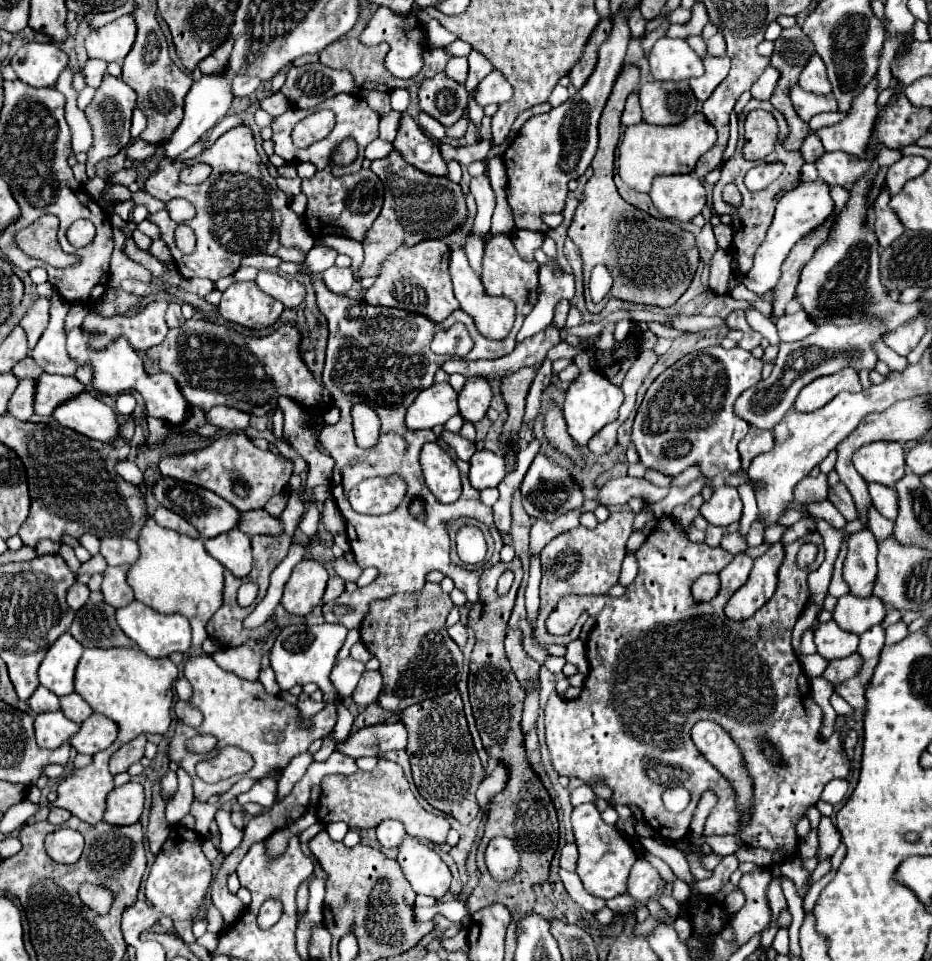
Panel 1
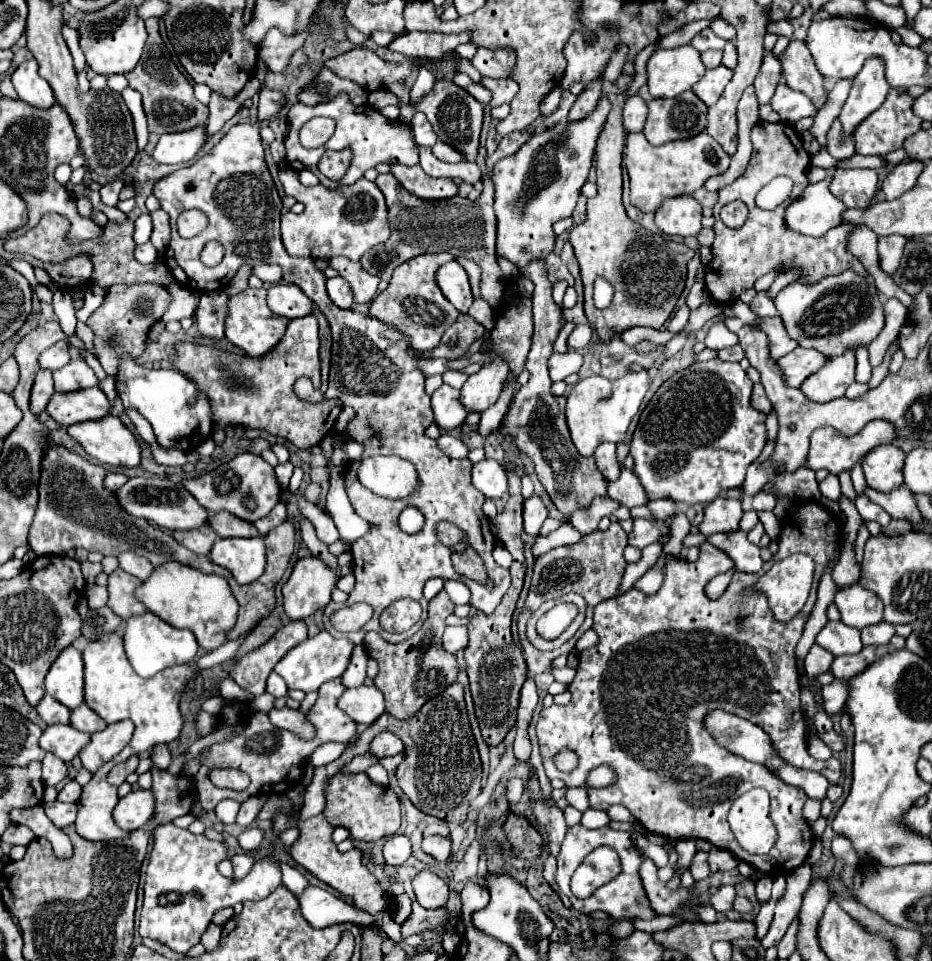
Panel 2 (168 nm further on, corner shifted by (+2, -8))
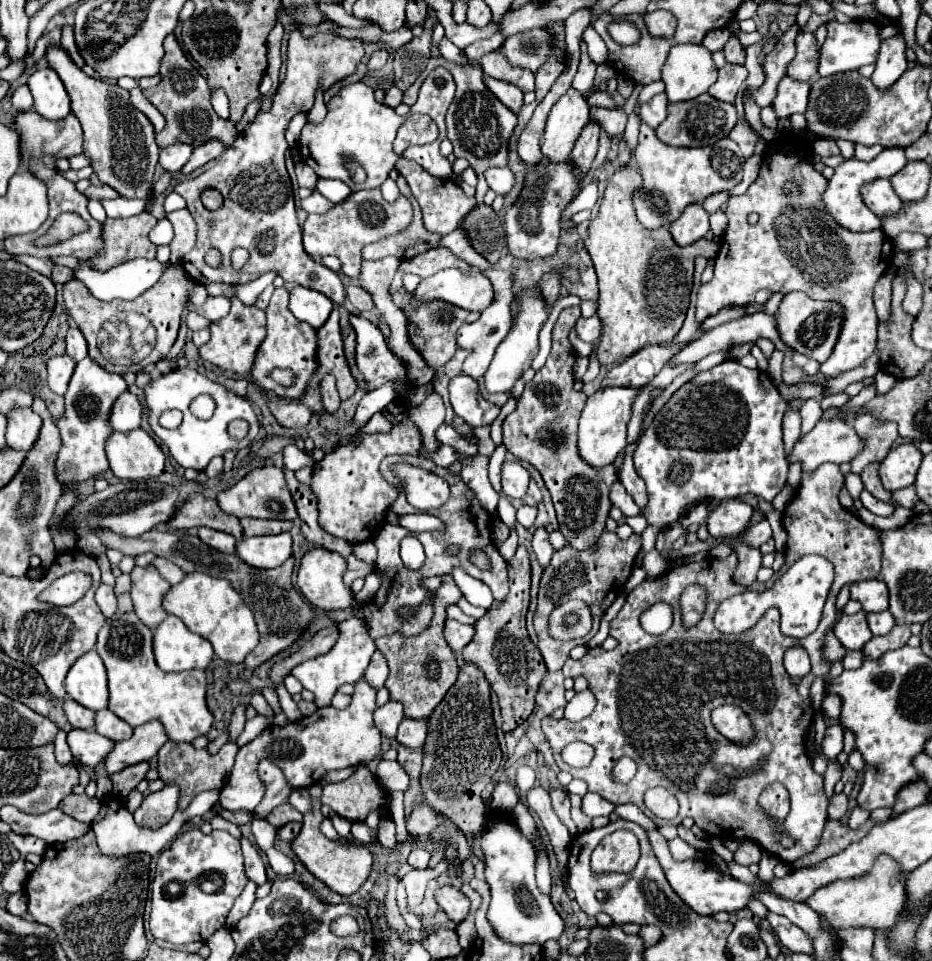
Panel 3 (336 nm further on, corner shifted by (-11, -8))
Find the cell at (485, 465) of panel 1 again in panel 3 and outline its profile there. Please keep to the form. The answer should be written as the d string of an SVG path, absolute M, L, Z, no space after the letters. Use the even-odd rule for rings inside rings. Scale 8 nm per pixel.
M518 461L502 465L502 491L508 497L522 499L526 495L528 481L530 481L530 475Z

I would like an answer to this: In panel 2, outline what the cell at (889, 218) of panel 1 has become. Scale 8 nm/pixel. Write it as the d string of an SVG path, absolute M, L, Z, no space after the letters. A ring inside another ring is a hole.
M889 235L889 237L879 237L879 263L881 269L893 277L897 267L899 267L899 259L903 255L903 247L905 247L907 239L901 235Z

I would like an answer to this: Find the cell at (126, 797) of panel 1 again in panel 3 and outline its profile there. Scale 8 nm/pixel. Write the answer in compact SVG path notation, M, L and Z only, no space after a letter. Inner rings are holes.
M166 785L162 791L144 797L142 805L134 811L134 819L142 827L158 829L160 825L172 819L172 815L176 813L176 803L178 803L178 787Z

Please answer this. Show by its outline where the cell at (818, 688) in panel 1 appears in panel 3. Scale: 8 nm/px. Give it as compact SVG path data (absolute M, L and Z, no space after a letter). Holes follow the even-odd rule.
M850 651L850 653L844 657L842 667L844 667L844 669L856 669L856 667L862 665L862 661L864 661L862 651Z

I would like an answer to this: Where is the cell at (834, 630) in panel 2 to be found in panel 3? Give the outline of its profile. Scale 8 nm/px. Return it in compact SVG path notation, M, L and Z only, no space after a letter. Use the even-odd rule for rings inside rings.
M858 611L856 615L842 615L834 627L834 635L848 651L860 651L874 637L868 629L864 611Z

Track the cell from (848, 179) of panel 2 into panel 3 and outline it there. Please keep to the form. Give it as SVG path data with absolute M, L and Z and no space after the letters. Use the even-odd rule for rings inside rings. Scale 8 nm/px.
M876 179L876 181L862 185L860 195L862 195L862 201L866 203L866 207L872 209L872 213L876 213L878 217L898 213L900 205L902 205L900 197L896 195L896 191L892 189L888 179Z

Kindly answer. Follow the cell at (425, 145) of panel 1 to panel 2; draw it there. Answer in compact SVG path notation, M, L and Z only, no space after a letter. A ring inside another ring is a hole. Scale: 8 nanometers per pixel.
M391 165L391 173L397 177L399 185L409 191L411 195L425 199L425 201L437 201L437 199L449 199L459 193L459 187L443 177L433 179L427 175L421 167L405 167L405 165Z

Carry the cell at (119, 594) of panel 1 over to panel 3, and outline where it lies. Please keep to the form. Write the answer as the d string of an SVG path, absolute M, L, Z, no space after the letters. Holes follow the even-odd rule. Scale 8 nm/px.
M134 567L132 573L132 601L134 613L146 627L154 629L160 621L168 617L162 609L162 597L170 589L170 583L164 581L154 567Z

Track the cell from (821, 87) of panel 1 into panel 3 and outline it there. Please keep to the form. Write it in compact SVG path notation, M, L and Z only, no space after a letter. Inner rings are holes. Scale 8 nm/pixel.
M798 33L796 37L796 57L788 65L788 77L794 81L810 83L814 77L818 77L818 43L814 33Z

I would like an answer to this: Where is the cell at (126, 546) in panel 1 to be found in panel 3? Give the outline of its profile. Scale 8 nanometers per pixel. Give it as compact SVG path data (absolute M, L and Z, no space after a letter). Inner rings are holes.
M154 559L152 561L152 567L156 567L158 569L158 573L170 583L170 585L176 585L178 581L182 581L182 577L184 577L184 571L180 569L180 567L176 567L174 563L170 563L170 561L166 561L166 559Z

